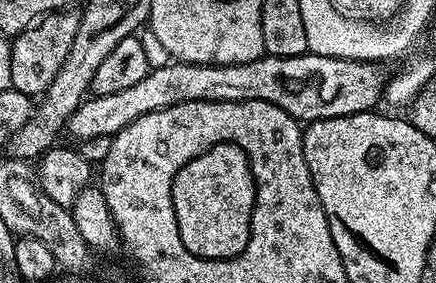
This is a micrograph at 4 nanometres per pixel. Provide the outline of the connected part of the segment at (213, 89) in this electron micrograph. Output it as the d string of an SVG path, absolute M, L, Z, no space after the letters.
M310 53L293 57L266 55L251 63L229 65L172 61L165 67L150 70L139 83L124 91L86 98L72 113L65 129L79 141L110 137L140 115L193 101L269 102L287 111L299 123L368 113L376 110L385 96L387 76L381 68L377 63Z

